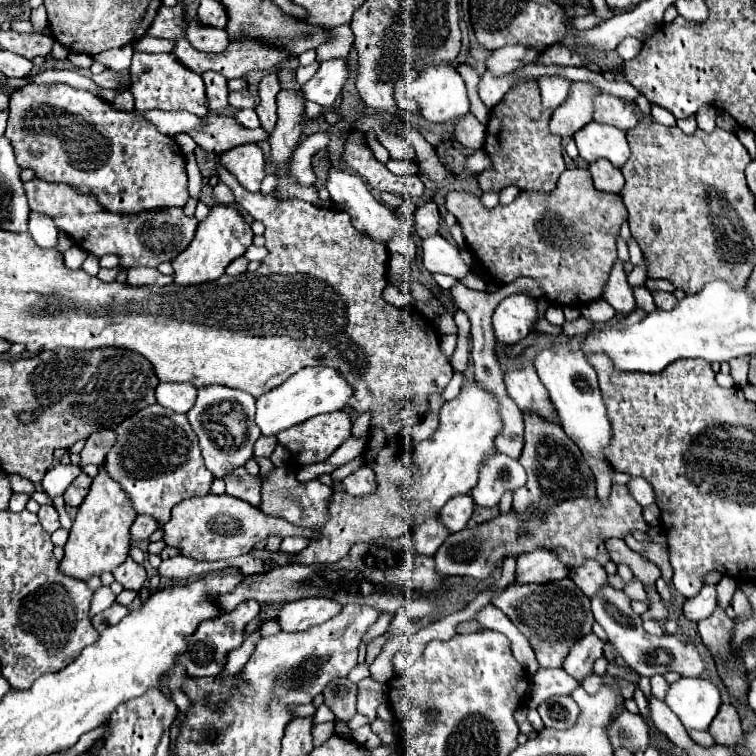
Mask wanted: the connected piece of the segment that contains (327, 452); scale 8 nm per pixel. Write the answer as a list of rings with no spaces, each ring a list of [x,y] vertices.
[[[331,412],[305,420],[299,426],[277,434],[277,440],[289,448],[297,464],[315,464],[327,460],[337,446],[351,436],[351,418],[347,412]]]

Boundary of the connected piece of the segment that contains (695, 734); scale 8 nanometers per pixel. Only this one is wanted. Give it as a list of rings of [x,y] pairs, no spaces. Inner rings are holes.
[[[687,730],[687,732],[693,738],[693,741],[703,748],[711,748],[715,744],[715,740],[709,736],[707,731]]]

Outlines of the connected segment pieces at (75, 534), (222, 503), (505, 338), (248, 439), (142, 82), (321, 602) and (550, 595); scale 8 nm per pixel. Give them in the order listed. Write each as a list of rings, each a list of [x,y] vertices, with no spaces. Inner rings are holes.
[[[99,472],[93,478],[91,490],[77,510],[73,526],[69,530],[69,540],[65,544],[65,556],[59,562],[59,570],[75,580],[87,580],[91,576],[101,576],[103,572],[113,572],[129,552],[129,526],[135,520],[135,510],[121,486],[109,478],[107,472]]]
[[[207,494],[203,498],[189,498],[179,502],[171,510],[171,520],[163,526],[163,530],[163,540],[167,546],[175,546],[181,550],[181,554],[207,562],[247,554],[259,540],[265,540],[267,536],[315,536],[313,529],[297,528],[283,518],[265,516],[259,508],[253,508],[251,504],[245,504],[243,500],[237,500],[229,494]]]
[[[513,294],[505,298],[493,314],[495,338],[505,346],[513,346],[527,338],[535,320],[537,320],[535,300],[523,294]]]
[[[219,384],[201,386],[197,392],[197,402],[187,412],[187,420],[199,438],[205,466],[215,478],[221,478],[229,470],[243,466],[253,456],[253,444],[261,436],[261,430],[255,424],[255,398],[243,390]]]
[[[134,51],[131,66],[129,68],[132,83],[130,90],[135,96],[135,108],[137,110],[187,110],[197,116],[207,116],[207,104],[205,104],[205,84],[199,74],[185,68],[171,52],[169,53],[145,53]]]
[[[317,596],[317,598],[301,598],[295,602],[287,602],[277,616],[281,630],[285,632],[301,632],[309,626],[327,622],[329,618],[337,616],[341,612],[341,604],[337,600],[329,600],[329,596]]]
[[[567,576],[549,584],[511,584],[493,594],[491,604],[507,614],[507,618],[529,638],[541,668],[561,668],[563,660],[577,638],[591,632],[591,602],[583,590]]]

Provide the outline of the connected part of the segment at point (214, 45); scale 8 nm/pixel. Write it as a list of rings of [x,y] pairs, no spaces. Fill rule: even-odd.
[[[195,18],[187,20],[185,38],[189,44],[203,52],[223,52],[229,46],[229,34],[221,28],[205,28],[203,24],[197,24]]]

